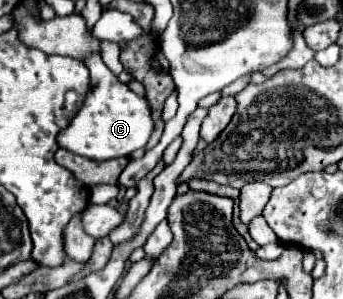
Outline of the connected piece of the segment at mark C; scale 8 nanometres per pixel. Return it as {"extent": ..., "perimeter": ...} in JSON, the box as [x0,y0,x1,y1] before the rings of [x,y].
{"extent":[57,55,155,161],"perimeter":[[[97,55],[85,61],[85,65],[91,69],[91,89],[73,123],[69,123],[65,131],[61,131],[57,139],[59,145],[69,149],[71,153],[97,161],[129,157],[133,151],[143,149],[155,129],[147,99],[143,95],[139,97],[125,83],[121,83],[117,75],[109,71],[103,59],[97,59]]]}

